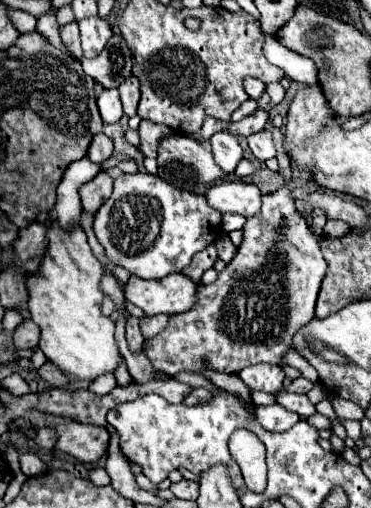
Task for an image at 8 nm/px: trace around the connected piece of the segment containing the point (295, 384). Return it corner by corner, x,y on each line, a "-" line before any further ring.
298,377
298,379
294,379
294,381
292,381
292,385
290,385
290,387
284,387
284,389
294,391
294,393
308,393
314,385
316,385
316,383
312,383
312,381
310,381
310,379
306,379
306,377

